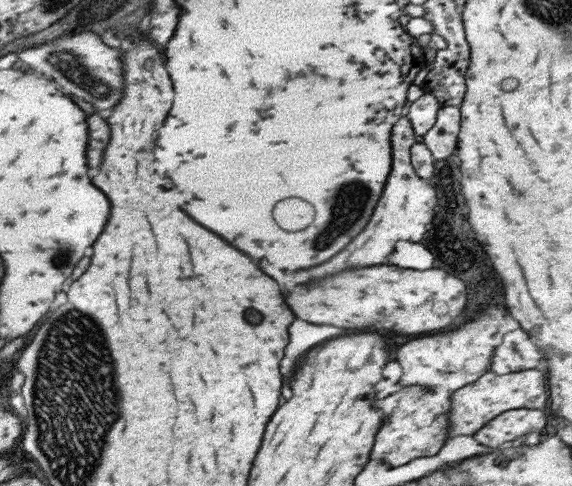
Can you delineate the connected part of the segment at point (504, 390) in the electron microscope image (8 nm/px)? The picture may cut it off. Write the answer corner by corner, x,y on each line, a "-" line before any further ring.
526,369
513,373
497,375
485,372
473,383
456,389
450,395
450,414
448,417
448,438
460,435
472,436
480,427
483,427
495,415
507,409
541,409
547,401
547,383
541,371

